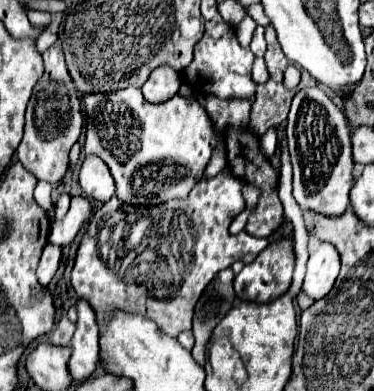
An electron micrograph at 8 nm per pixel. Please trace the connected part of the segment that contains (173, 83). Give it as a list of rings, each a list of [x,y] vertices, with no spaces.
[[[161,66],[151,72],[151,76],[145,82],[145,86],[141,88],[141,92],[143,92],[145,100],[149,100],[149,102],[167,102],[177,94],[179,86],[181,86],[179,72],[175,72],[169,66]]]

